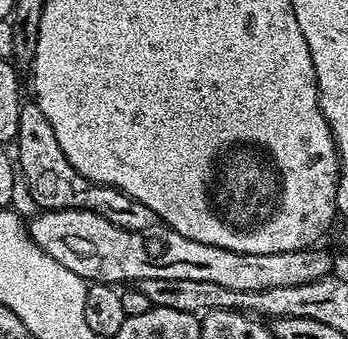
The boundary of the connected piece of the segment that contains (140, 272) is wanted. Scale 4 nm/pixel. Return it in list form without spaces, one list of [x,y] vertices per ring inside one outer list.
[[[44,210],[35,213],[34,219],[29,219],[28,233],[32,241],[39,246],[48,256],[52,256],[52,260],[56,260],[56,264],[64,264],[64,268],[68,268],[68,272],[76,272],[76,276],[80,276],[87,283],[105,282],[107,284],[119,284],[118,282],[126,282],[122,284],[137,283],[140,278],[155,278],[156,280],[205,280],[211,284],[220,284],[223,288],[236,288],[238,292],[256,292],[264,288],[282,288],[284,284],[308,284],[312,280],[320,280],[327,277],[331,273],[330,258],[322,252],[314,251],[314,248],[305,248],[303,250],[293,250],[292,252],[272,252],[271,254],[249,254],[248,252],[228,252],[228,248],[216,248],[212,244],[200,244],[200,240],[188,240],[188,236],[180,236],[173,232],[166,232],[162,238],[162,243],[155,250],[150,250],[150,246],[145,242],[143,235],[137,230],[125,230],[124,228],[116,228],[116,224],[108,224],[108,220],[104,220],[104,216],[100,216],[91,210]]]

